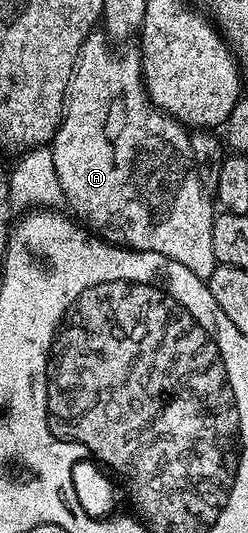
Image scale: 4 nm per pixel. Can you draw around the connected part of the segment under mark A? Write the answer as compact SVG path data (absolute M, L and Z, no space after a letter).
M95 30L87 34L86 41L82 44L82 49L78 55L78 65L74 67L74 73L68 82L66 107L62 121L56 130L52 143L49 145L52 162L56 166L56 176L60 178L62 199L67 205L70 203L71 210L69 209L69 211L91 233L97 234L102 239L123 248L133 248L136 252L164 254L164 258L172 258L172 262L180 262L180 266L188 266L188 270L192 270L192 274L196 274L196 278L209 281L212 270L219 263L216 254L212 250L212 226L214 225L216 208L207 193L206 187L200 182L200 174L196 170L196 162L192 158L190 132L179 124L177 120L172 119L167 112L161 112L150 101L150 95L146 93L146 87L142 81L141 55L137 51L117 52L109 43L113 44L108 39L105 31Z

